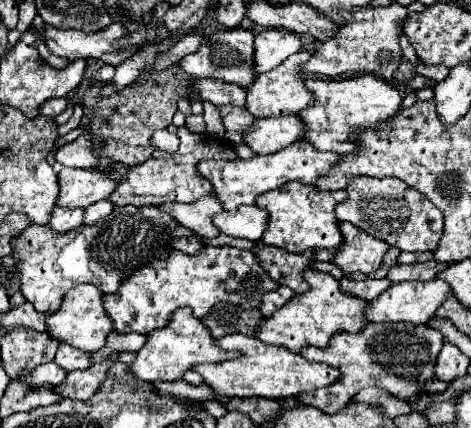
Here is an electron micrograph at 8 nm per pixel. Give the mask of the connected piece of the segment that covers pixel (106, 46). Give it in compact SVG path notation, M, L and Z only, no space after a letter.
M112 22L112 26L108 26L108 30L100 30L100 34L84 34L82 30L60 30L48 24L44 26L44 42L52 54L68 60L96 58L112 66L118 66L136 52L132 48L124 48L122 52L116 52L112 48L112 42L126 34L128 32L120 22Z

